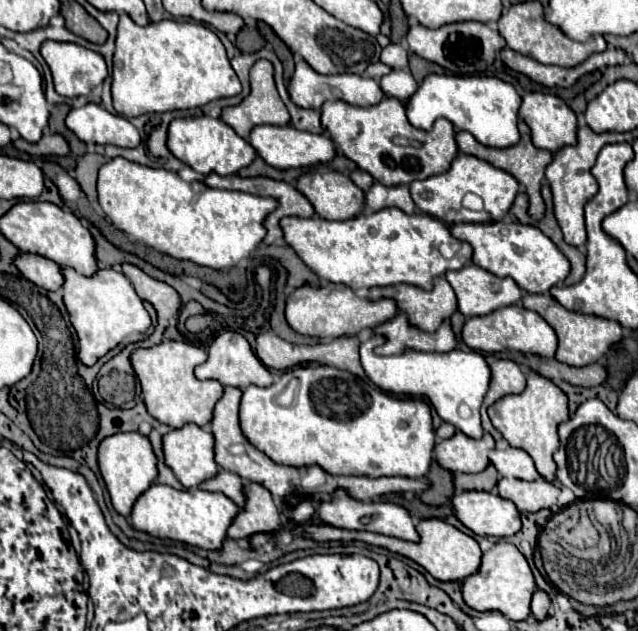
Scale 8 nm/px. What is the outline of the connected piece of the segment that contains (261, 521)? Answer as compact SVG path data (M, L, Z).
M248 483L242 487L246 503L234 517L232 525L228 527L230 539L248 539L260 531L280 531L282 521L278 519L278 509L270 491L266 491L258 483Z

